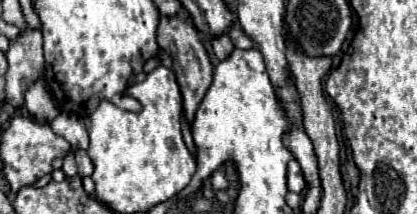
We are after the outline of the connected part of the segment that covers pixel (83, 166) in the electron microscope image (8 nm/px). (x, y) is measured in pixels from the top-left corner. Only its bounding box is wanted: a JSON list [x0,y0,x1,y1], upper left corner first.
[74,150,92,176]

